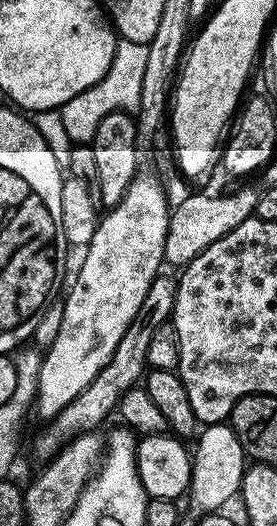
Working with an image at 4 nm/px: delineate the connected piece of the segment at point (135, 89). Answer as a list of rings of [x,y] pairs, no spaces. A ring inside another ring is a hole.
[[[120,38],[115,44],[115,56],[105,77],[101,77],[97,85],[77,93],[77,97],[73,97],[68,103],[58,108],[61,113],[61,122],[64,123],[72,144],[90,144],[91,138],[97,133],[97,125],[101,125],[101,121],[109,117],[109,113],[138,112],[141,105],[141,81],[145,78],[145,61],[148,57],[149,49],[146,43]]]

